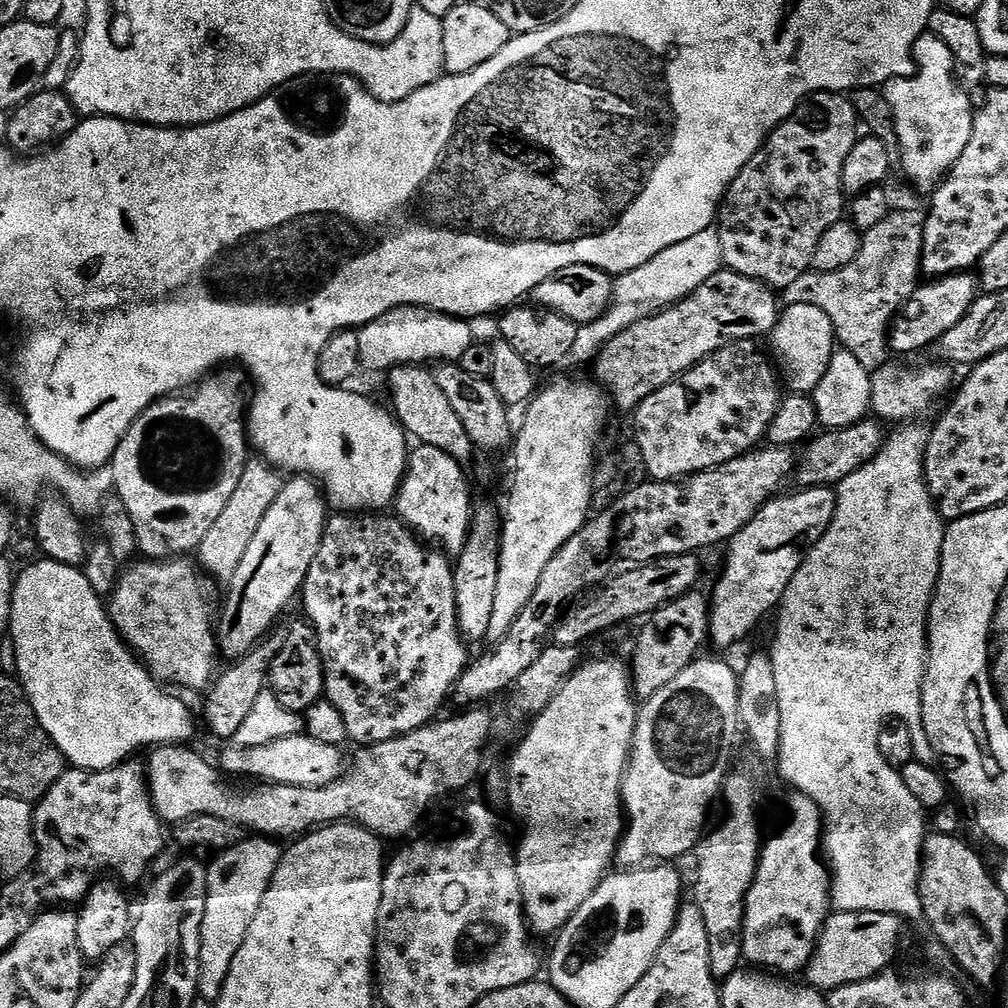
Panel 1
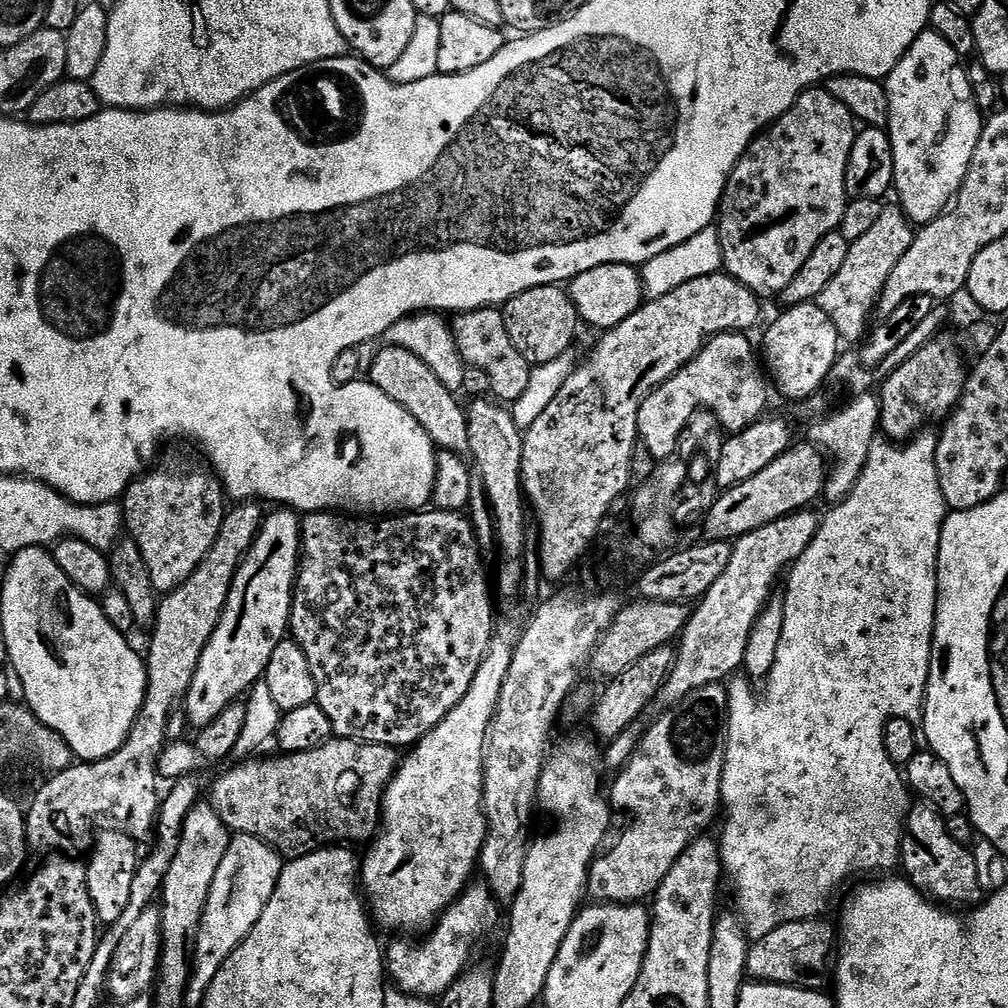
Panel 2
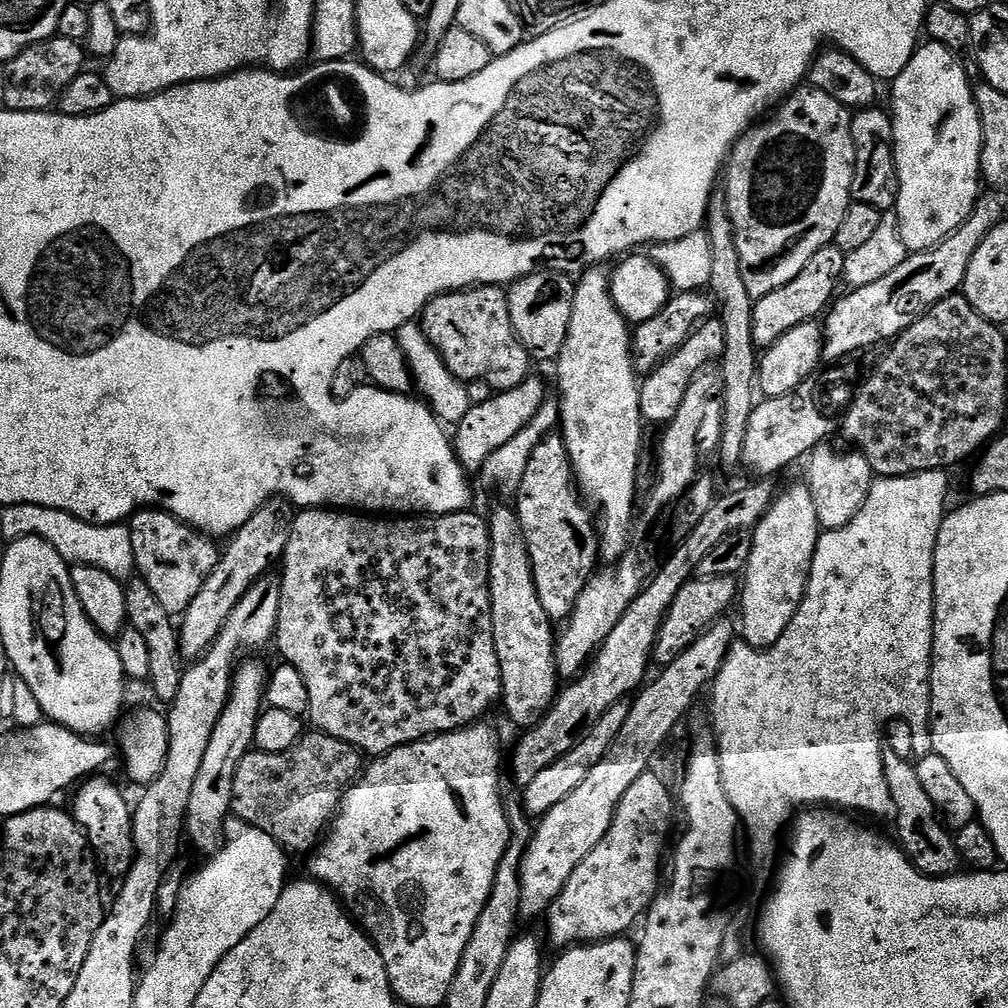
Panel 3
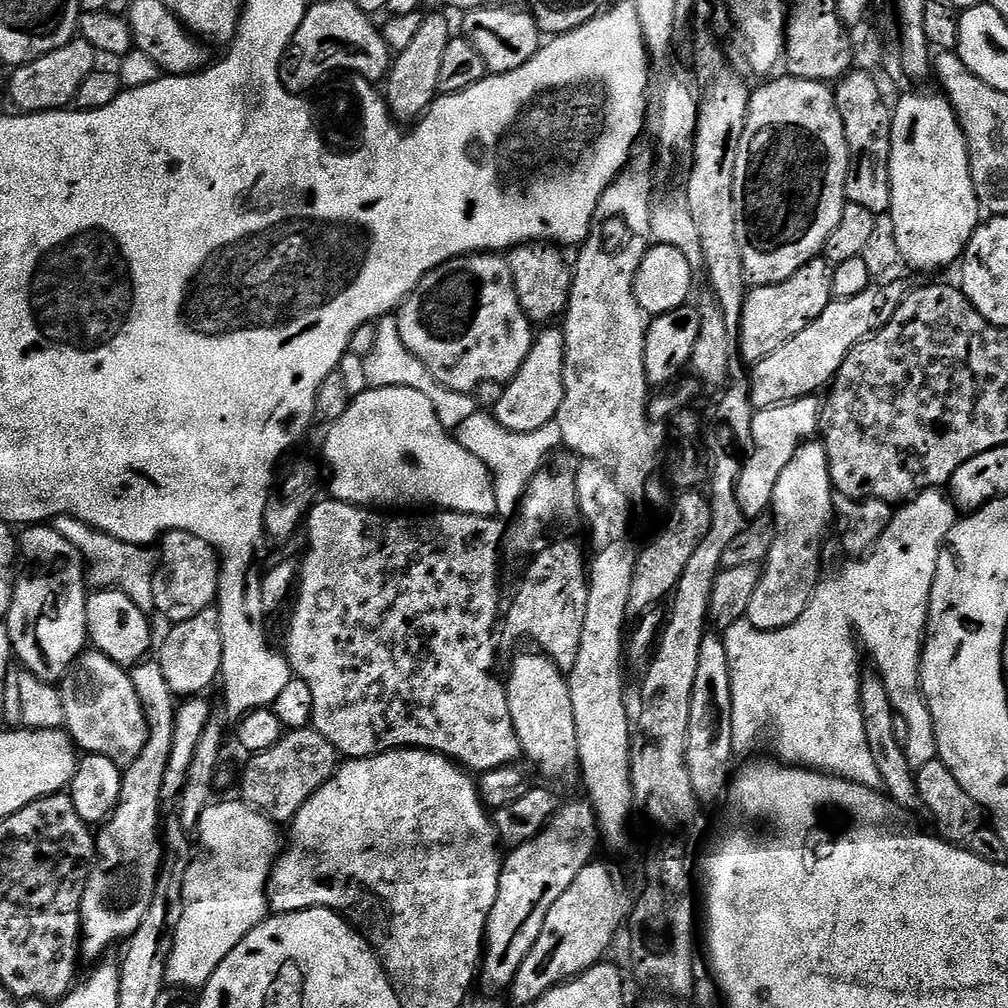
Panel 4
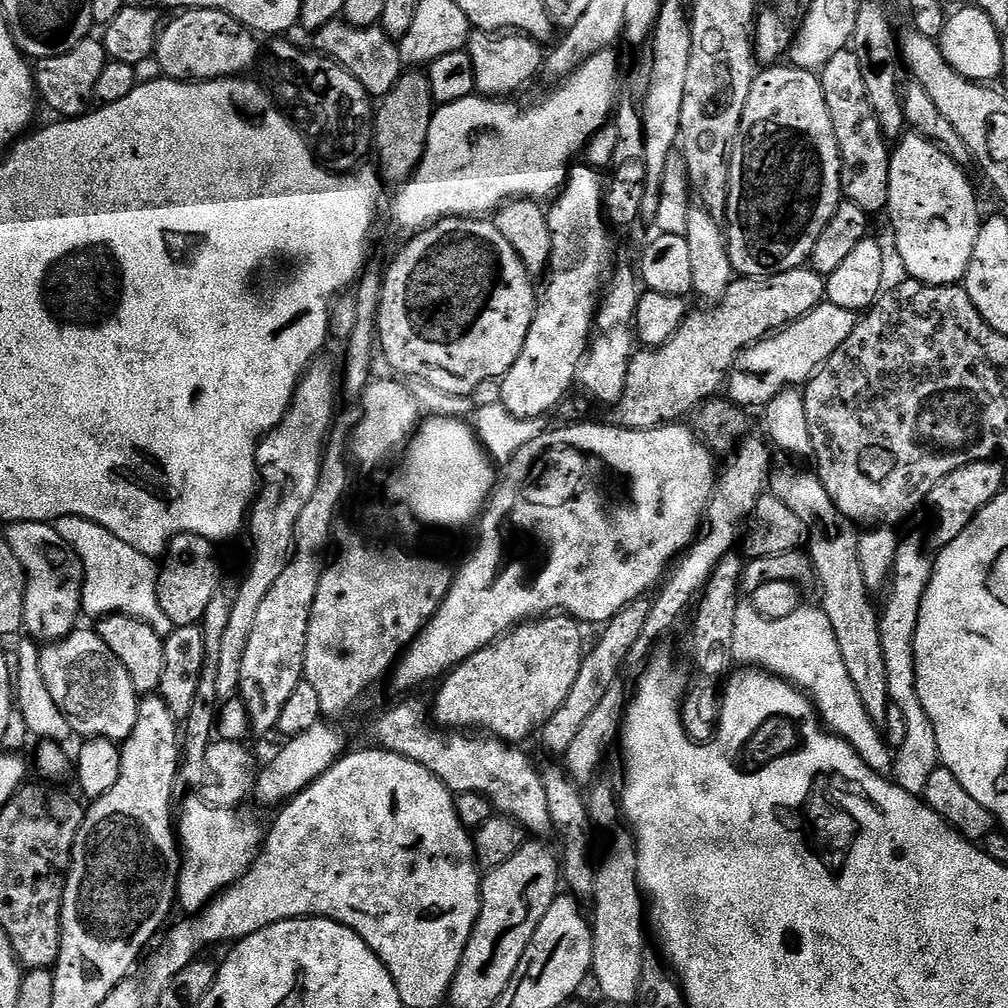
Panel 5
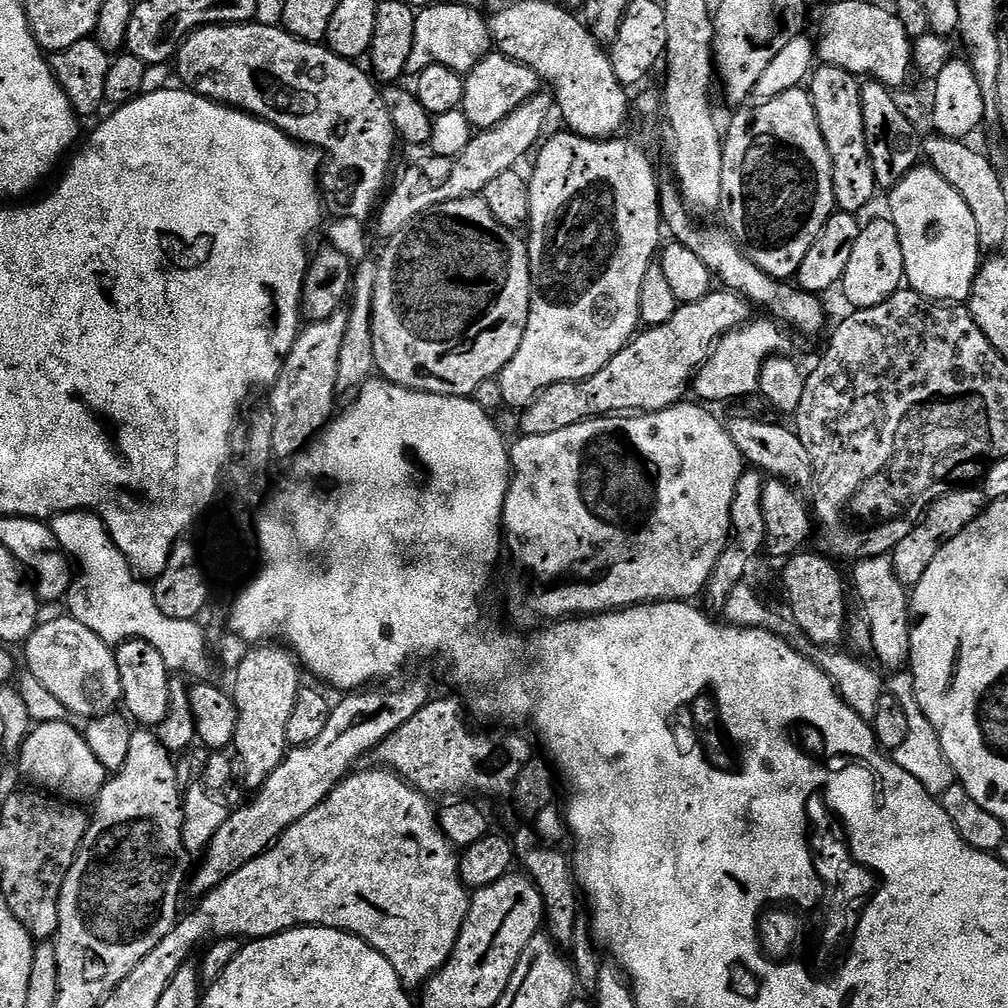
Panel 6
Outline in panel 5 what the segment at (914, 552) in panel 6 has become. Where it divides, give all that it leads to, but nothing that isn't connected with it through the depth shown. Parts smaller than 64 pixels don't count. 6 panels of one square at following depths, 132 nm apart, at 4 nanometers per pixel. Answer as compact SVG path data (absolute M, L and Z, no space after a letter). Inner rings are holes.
M995 459L979 460L946 474L946 478L942 478L942 482L938 482L938 486L934 486L934 490L926 501L927 507L929 509L932 507L933 549L942 549L954 538L958 538L958 534L962 534L962 530L966 530L969 522L995 496L999 496L1001 492L1005 491L1004 468L1000 464L1003 463L997 462Z

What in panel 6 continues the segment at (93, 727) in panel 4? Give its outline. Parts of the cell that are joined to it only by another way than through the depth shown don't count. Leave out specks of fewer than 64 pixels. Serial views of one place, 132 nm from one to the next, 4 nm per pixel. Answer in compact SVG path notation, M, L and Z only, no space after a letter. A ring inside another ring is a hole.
M71 616L47 620L38 624L34 634L24 643L22 651L26 656L27 671L34 673L36 678L62 702L73 717L80 716L82 720L88 720L97 716L113 715L121 707L124 698L122 678L118 678L115 651L89 624L80 623Z

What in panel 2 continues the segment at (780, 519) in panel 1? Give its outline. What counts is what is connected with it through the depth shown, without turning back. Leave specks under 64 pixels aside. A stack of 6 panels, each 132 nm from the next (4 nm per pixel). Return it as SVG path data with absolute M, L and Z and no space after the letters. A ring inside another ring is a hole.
M812 510L795 512L741 536L732 544L730 564L718 582L714 582L691 609L688 625L678 637L676 661L660 688L658 700L661 705L674 705L694 690L702 690L702 686L724 684L743 669L746 638L750 638L754 622L758 622L762 610L773 599L772 587L776 579L780 575L781 579L786 570L791 569L820 528L821 517L814 513Z

